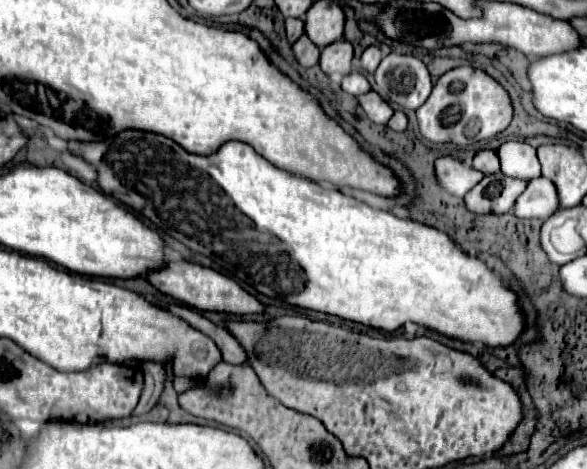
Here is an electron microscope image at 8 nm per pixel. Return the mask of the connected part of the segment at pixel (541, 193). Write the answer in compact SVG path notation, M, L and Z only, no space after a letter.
M548 178L530 180L526 190L514 204L516 218L540 218L546 220L550 214L556 212L556 188Z

